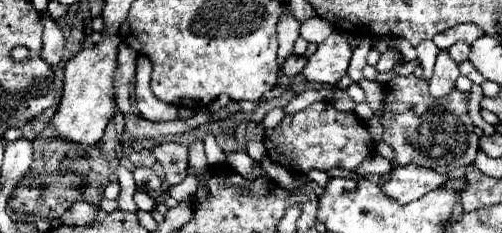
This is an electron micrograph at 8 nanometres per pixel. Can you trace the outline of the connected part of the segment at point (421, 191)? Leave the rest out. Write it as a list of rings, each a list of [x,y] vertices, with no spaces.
[[[406,164],[406,166],[396,166],[390,172],[390,178],[382,184],[382,188],[386,188],[386,194],[394,196],[394,200],[406,204],[422,198],[434,188],[444,186],[446,182],[448,174],[440,174],[430,168],[422,168],[418,164]]]

